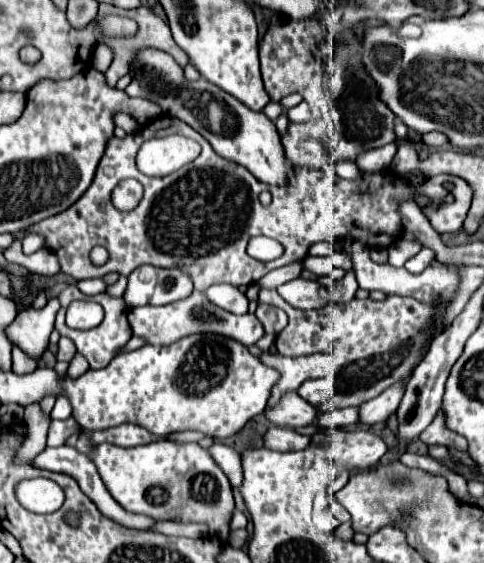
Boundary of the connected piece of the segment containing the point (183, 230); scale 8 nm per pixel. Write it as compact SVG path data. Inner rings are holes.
M162 115L134 135L126 135L124 139L112 137L106 143L94 181L80 201L76 201L72 209L66 209L64 213L44 219L28 229L46 237L48 247L60 259L62 273L68 273L78 281L104 277L110 271L130 275L142 265L154 265L182 269L192 277L196 291L204 291L214 283L230 283L234 287L252 285L272 269L304 259L310 245L318 241L340 243L344 237L362 235L362 241L368 247L390 247L400 237L402 225L400 215L396 215L396 205L404 197L414 199L416 191L408 189L408 185L404 185L392 171L362 173L356 181L344 181L338 177L336 199L330 197L330 185L330 181L324 183L324 195L298 193L298 181L296 187L288 189L260 185L260 181L256 181L256 177L252 177L252 173L248 173L242 165L220 157L190 125L176 117ZM174 133L198 141L202 153L168 177L146 177L138 173L134 157L140 145L152 137ZM128 177L136 177L144 185L144 197L136 209L122 213L110 203L110 193L122 179ZM262 191L270 191L272 195L272 203L268 207L262 207L258 201ZM254 235L266 235L280 241L284 245L284 255L270 263L250 257L246 253L246 245ZM96 245L102 245L110 255L104 265L94 265L90 261L90 251Z

